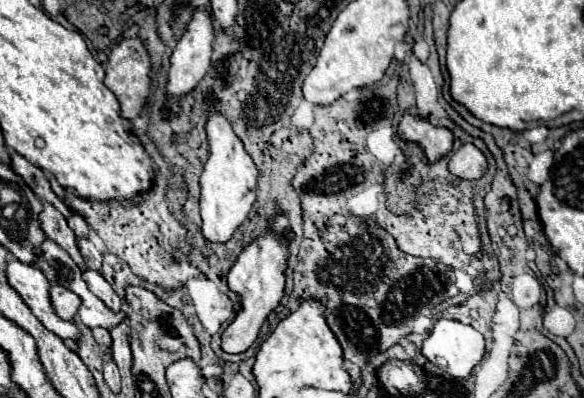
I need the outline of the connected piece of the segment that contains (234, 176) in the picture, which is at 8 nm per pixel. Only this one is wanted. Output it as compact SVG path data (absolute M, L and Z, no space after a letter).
M210 111L206 121L206 135L210 143L210 157L204 165L204 173L200 177L200 215L202 215L202 235L212 243L226 243L232 233L240 227L240 223L248 217L256 201L256 179L258 169L252 157L246 153L242 141L232 131L230 121L218 113Z

